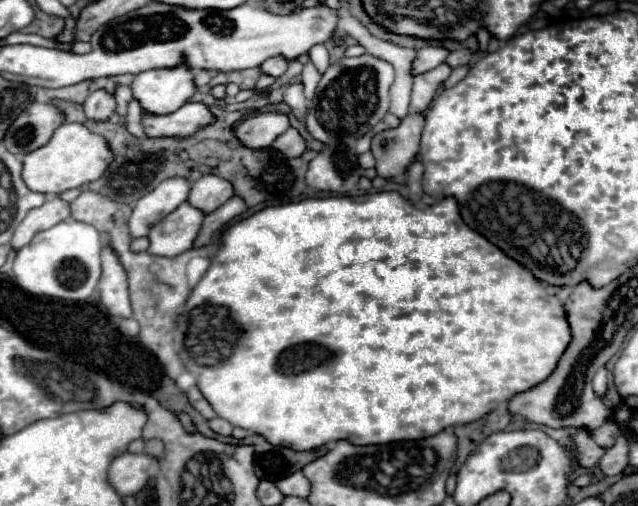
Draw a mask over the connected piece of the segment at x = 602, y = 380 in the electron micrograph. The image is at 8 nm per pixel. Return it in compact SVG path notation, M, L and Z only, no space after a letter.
M600 368L598 374L594 376L594 392L596 392L596 396L602 396L602 394L606 392L608 382L610 382L610 378L608 378L608 370L606 370L606 368Z

